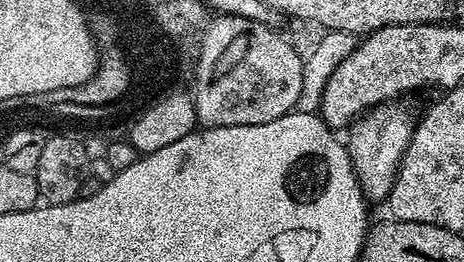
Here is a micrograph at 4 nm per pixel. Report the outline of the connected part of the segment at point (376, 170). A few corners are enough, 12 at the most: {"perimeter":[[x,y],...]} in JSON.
{"perimeter":[[398,106],[370,109],[347,152],[371,203],[389,197],[413,121]]}

